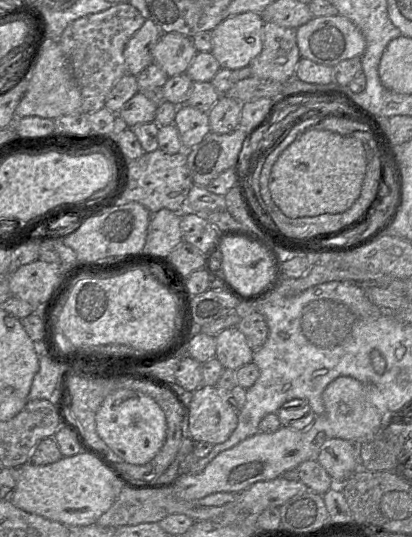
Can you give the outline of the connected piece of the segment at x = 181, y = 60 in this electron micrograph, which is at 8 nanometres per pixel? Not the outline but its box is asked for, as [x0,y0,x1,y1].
[152,32,197,77]

